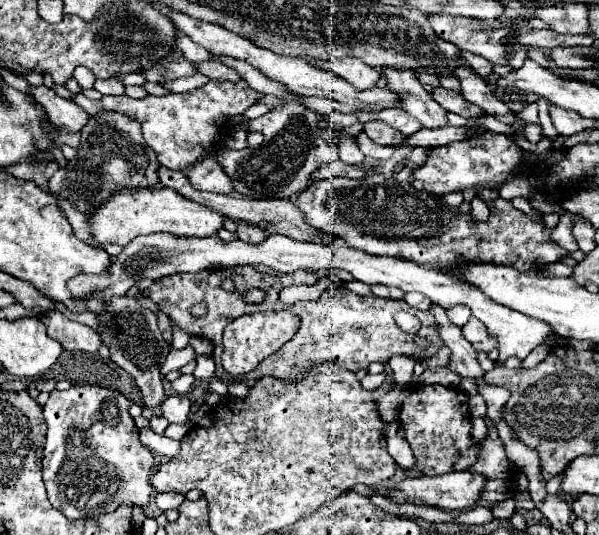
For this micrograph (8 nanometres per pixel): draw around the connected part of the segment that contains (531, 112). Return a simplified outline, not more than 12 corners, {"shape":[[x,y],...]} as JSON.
{"shape":[[526,104],[517,119],[526,123],[540,124],[538,104]]}

